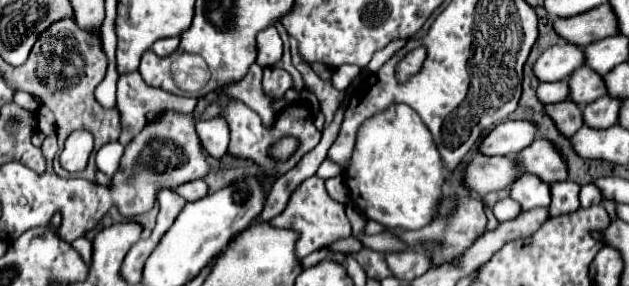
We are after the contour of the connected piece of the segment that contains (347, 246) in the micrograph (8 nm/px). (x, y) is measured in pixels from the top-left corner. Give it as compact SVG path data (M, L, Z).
M350 236L350 238L344 238L344 240L334 242L330 248L332 248L332 252L350 252L350 254L354 254L356 250L362 250L364 244L358 238Z

